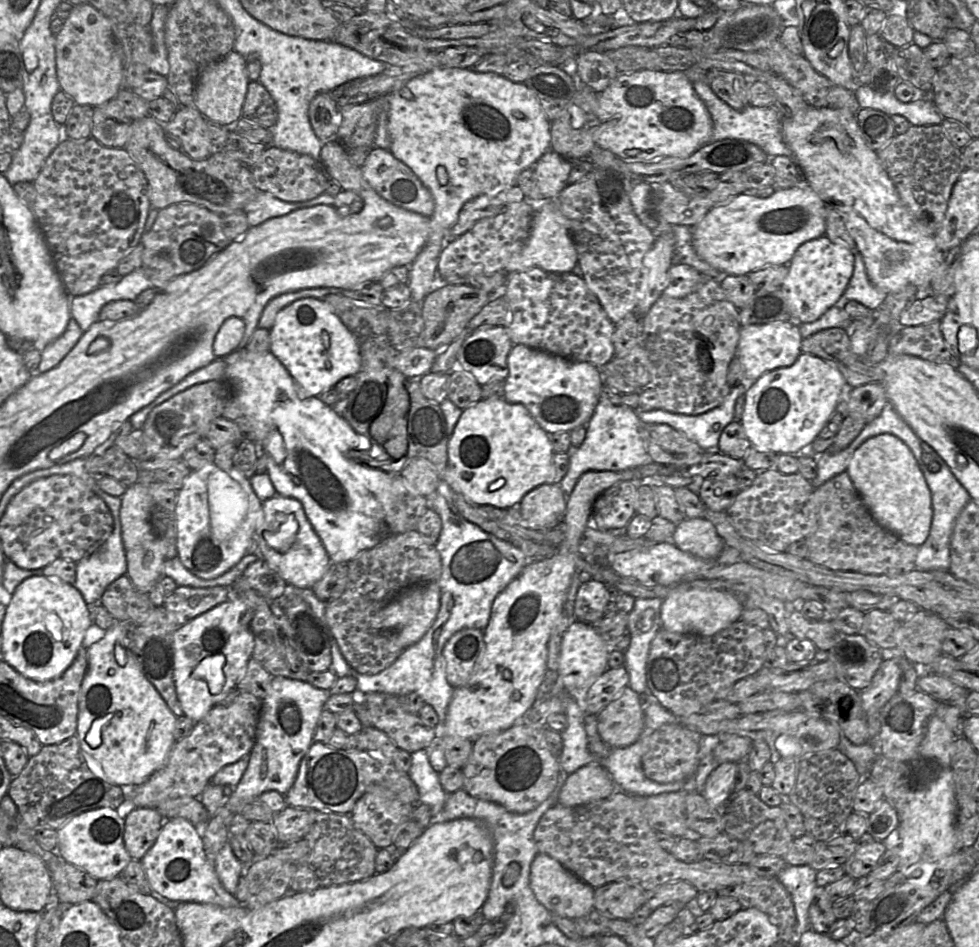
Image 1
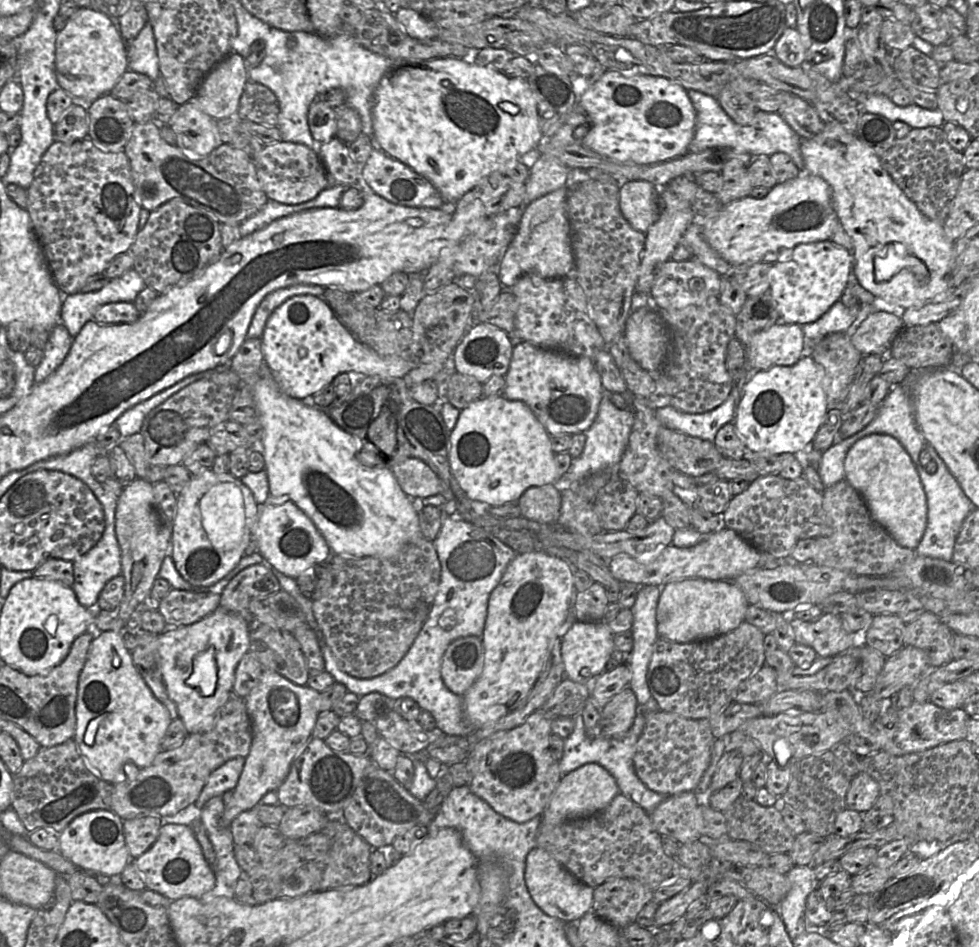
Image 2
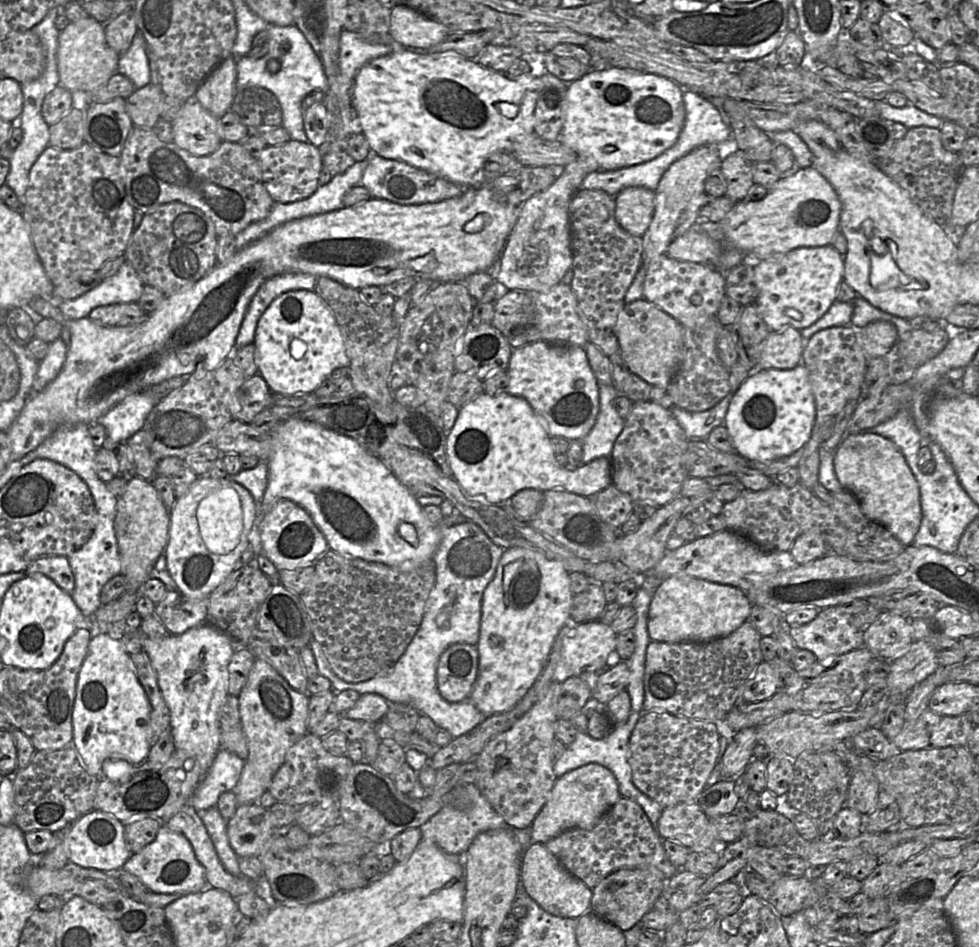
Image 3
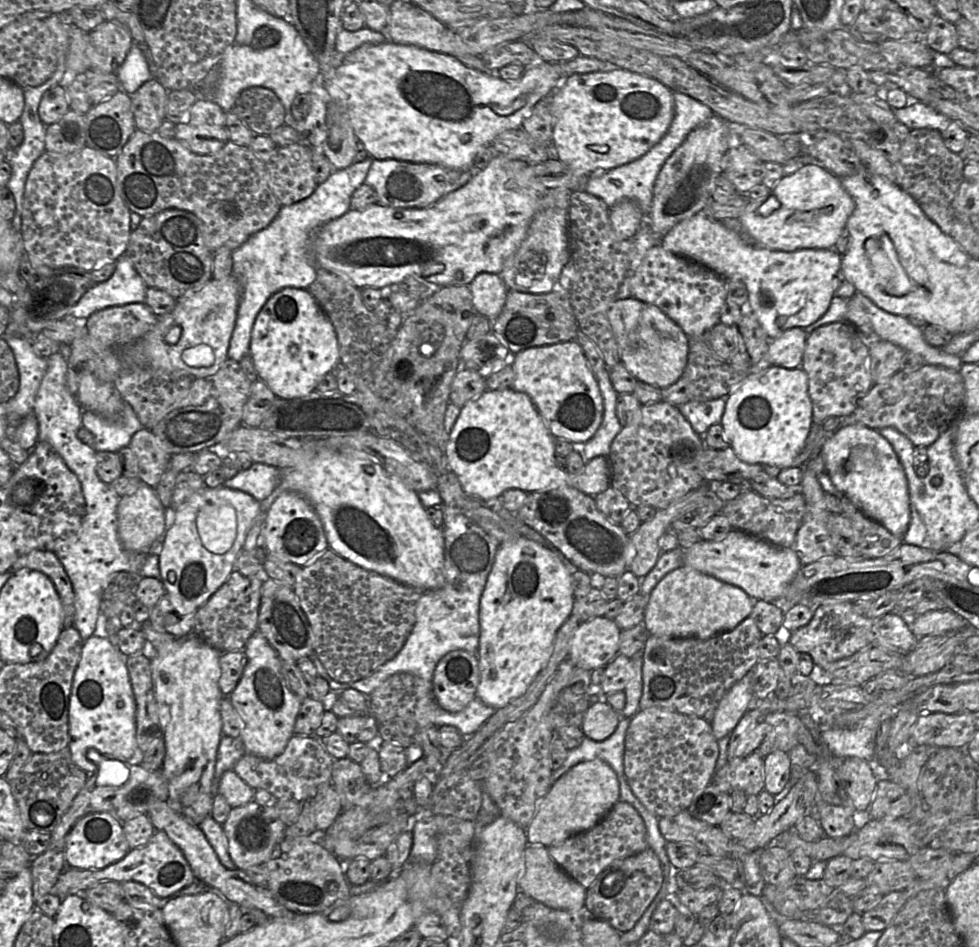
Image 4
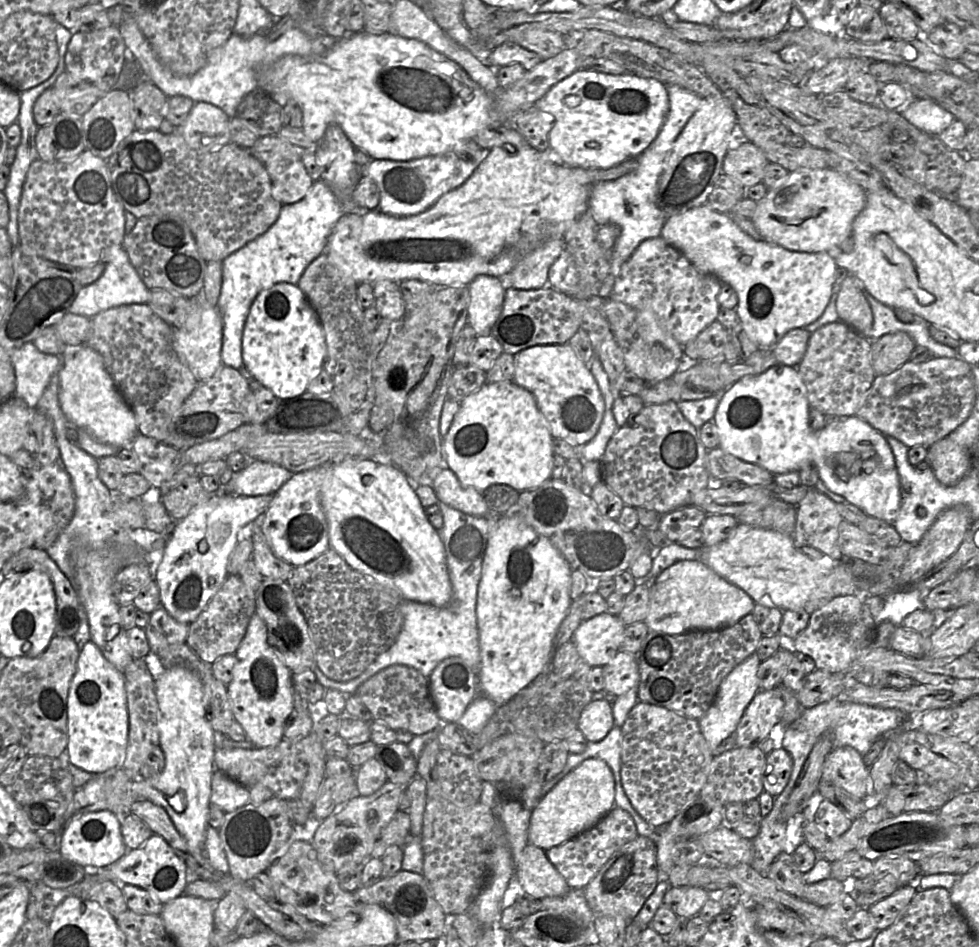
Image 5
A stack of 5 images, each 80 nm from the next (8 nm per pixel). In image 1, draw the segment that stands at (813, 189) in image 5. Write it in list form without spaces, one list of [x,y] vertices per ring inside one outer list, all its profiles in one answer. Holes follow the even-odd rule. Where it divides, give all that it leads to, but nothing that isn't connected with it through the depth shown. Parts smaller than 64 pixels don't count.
[[[809,185],[776,189],[767,198],[744,192],[712,207],[692,227],[693,246],[703,260],[723,275],[788,265],[802,243],[825,234],[826,208]]]

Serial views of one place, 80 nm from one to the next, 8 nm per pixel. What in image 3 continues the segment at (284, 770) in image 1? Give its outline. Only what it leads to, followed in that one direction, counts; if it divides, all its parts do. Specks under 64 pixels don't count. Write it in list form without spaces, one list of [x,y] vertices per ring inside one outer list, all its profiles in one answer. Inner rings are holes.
[[[255,659],[248,681],[238,695],[240,723],[248,745],[248,757],[233,789],[238,806],[259,802],[283,764],[288,749],[308,733],[309,696],[292,689],[270,664]]]

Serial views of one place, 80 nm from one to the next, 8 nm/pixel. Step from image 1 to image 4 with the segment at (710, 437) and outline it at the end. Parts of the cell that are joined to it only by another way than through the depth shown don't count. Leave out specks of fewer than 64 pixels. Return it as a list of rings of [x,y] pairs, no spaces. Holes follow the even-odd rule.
[[[723,396],[705,402],[690,401],[679,405],[678,409],[691,424],[694,431],[703,438],[712,425],[720,424],[727,399],[727,396]]]

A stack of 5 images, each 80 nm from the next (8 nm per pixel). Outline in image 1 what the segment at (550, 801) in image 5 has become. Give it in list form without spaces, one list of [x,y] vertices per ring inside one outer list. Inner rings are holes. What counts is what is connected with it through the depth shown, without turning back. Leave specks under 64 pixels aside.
[[[598,762],[589,763],[570,774],[562,786],[558,803],[578,806],[599,801],[617,790],[612,777]]]

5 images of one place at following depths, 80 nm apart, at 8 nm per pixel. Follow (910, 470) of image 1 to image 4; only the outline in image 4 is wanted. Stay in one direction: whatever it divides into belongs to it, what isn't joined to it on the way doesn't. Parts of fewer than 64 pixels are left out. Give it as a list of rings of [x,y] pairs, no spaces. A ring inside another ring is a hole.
[[[859,423],[840,426],[824,442],[822,455],[835,487],[867,517],[902,539],[911,519],[909,489],[903,466],[889,441]]]

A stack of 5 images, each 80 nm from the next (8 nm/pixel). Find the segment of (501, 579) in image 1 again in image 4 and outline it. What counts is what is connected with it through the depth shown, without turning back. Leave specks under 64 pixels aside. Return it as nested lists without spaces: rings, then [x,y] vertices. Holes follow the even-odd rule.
[[[445,507],[445,516],[442,527],[444,533],[444,583],[438,589],[424,591],[423,595],[418,600],[416,607],[416,622],[402,649],[394,658],[383,664],[372,675],[352,683],[339,683],[332,679],[316,653],[314,653],[311,655],[311,660],[318,675],[328,682],[330,690],[340,694],[344,690],[355,689],[369,696],[386,679],[401,672],[411,673],[432,682],[437,663],[450,651],[460,649],[472,654],[478,654],[480,638],[480,599],[500,543],[489,536],[474,521],[461,514],[459,510],[455,510],[451,507]],[[475,697],[463,710],[450,713],[438,704],[434,725],[437,727],[453,726],[465,737],[474,734],[495,712],[495,708],[486,705]]]

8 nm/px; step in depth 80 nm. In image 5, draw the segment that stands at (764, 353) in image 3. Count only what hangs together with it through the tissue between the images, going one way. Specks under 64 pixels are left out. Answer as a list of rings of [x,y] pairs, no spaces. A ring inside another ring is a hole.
[[[805,328],[788,331],[781,340],[771,348],[778,364],[797,368],[808,347],[810,333]]]

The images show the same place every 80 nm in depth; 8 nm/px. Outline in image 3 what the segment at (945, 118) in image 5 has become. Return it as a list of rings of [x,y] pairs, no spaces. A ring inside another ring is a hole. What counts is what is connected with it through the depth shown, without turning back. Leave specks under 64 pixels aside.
[[[877,100],[876,106],[880,117],[890,122],[902,123],[908,129],[930,127],[940,130],[944,123],[944,120],[918,109],[911,103],[908,103],[904,107],[894,107],[886,100]]]

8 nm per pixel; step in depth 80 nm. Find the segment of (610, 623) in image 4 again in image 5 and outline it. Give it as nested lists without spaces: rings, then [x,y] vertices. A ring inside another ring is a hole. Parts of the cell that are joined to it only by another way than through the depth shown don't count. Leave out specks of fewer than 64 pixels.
[[[604,612],[582,621],[571,640],[591,667],[603,667],[620,651],[625,628],[617,615]]]

